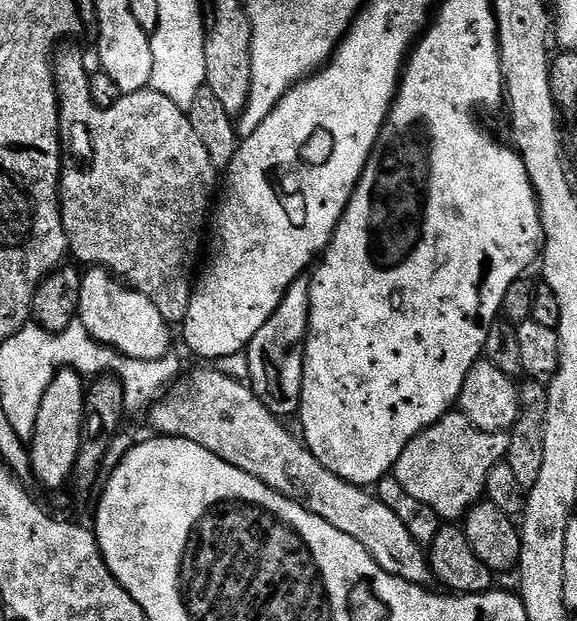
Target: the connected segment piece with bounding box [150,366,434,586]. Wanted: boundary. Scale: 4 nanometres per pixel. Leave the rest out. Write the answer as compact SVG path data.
M212 366L200 367L204 368L198 369L192 380L184 378L173 383L152 405L153 433L189 440L230 462L230 466L246 470L246 474L266 482L266 486L318 514L318 518L326 518L330 526L342 530L342 534L350 534L354 542L362 542L382 570L411 584L428 586L433 583L425 549L410 538L410 530L402 526L394 510L384 505L379 496L326 470L303 439L299 435L291 436L280 425L281 417L266 407L245 381L226 378L226 374L217 372Z

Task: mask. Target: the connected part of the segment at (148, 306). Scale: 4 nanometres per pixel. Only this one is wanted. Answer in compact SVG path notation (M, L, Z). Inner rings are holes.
M89 267L83 277L78 319L98 343L134 359L160 360L167 355L173 347L173 329L146 294L135 292L106 268Z

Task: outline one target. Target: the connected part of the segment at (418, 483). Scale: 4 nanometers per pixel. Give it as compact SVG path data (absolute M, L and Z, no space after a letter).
M453 410L440 419L434 426L422 430L402 450L394 469L394 475L406 491L418 502L426 502L430 510L440 515L441 521L460 522L467 516L473 506L481 503L482 497L488 491L488 480L492 477L494 466L498 466L507 457L510 450L510 435L508 432L487 432L474 426L459 410Z

